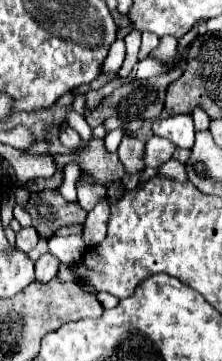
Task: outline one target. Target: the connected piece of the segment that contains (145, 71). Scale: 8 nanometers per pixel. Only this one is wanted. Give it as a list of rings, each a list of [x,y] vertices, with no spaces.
[[[150,57],[138,61],[136,67],[138,67],[136,69],[136,77],[138,79],[146,79],[146,77],[152,77],[152,75],[162,75],[162,73],[170,71],[170,67],[164,67],[162,63],[158,63],[156,59],[150,59]]]

